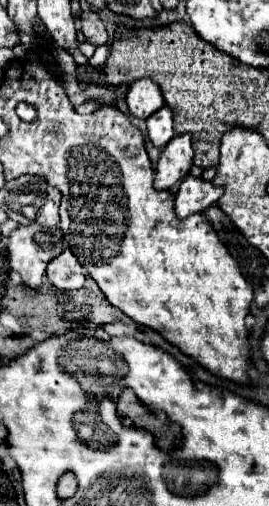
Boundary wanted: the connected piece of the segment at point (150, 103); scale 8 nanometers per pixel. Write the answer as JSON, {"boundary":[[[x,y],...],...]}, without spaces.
{"boundary":[[[140,78],[134,84],[130,84],[126,94],[126,104],[130,114],[146,120],[150,114],[154,114],[158,108],[164,106],[162,90],[152,78]]]}

